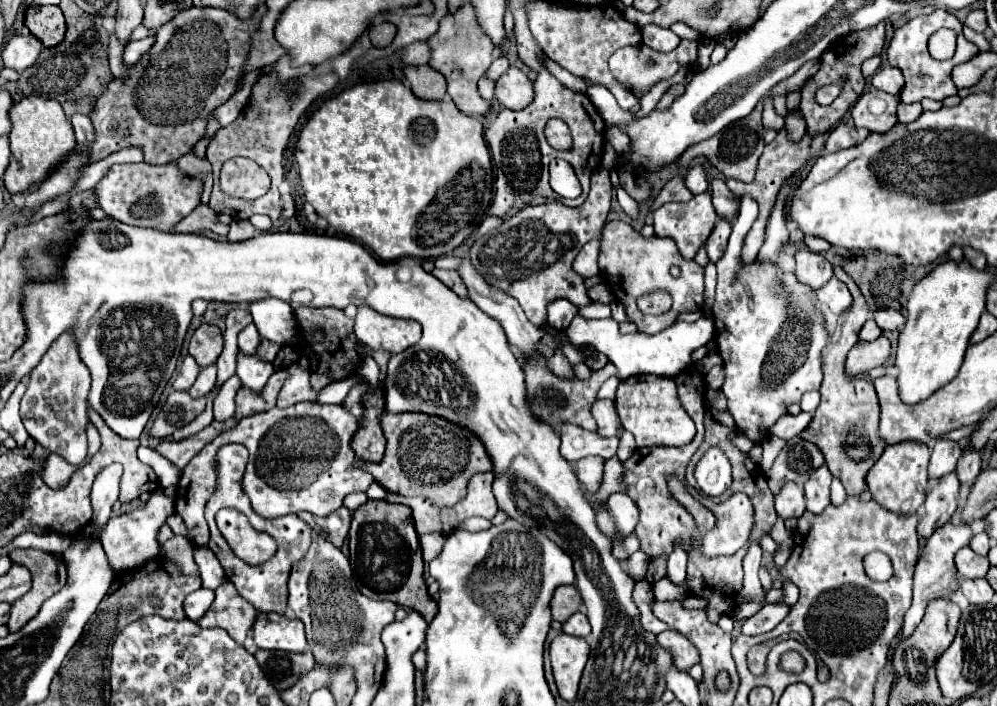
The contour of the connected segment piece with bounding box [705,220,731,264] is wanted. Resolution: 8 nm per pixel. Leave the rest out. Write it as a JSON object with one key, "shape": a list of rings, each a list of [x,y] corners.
{"shape":[[[719,220],[715,230],[711,232],[707,244],[705,244],[705,250],[707,250],[707,256],[709,256],[709,262],[717,262],[721,256],[723,256],[723,250],[727,248],[727,238],[731,234],[731,224],[729,222],[723,222]]]}

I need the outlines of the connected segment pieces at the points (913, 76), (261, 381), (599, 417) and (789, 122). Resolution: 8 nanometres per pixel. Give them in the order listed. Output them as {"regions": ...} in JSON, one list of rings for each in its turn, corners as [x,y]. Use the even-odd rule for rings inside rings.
{"regions":[[[[935,10],[933,14],[929,16],[917,16],[913,20],[909,20],[905,26],[897,28],[889,46],[887,46],[887,64],[893,66],[893,68],[899,68],[905,76],[905,86],[899,94],[901,102],[903,104],[911,104],[911,102],[921,102],[923,98],[933,98],[933,100],[943,100],[947,96],[955,96],[957,94],[957,86],[953,84],[951,80],[951,70],[957,66],[957,64],[963,64],[967,60],[971,60],[973,56],[979,54],[979,48],[971,42],[965,40],[963,32],[961,32],[961,22],[945,12],[945,10]],[[939,28],[953,28],[957,32],[957,52],[953,58],[949,60],[935,60],[931,58],[929,50],[927,50],[927,40],[933,32],[937,32]]],[[[241,350],[237,352],[237,376],[243,382],[243,386],[251,390],[261,390],[273,372],[273,364],[265,362],[257,354],[243,354]]],[[[597,400],[593,404],[593,418],[597,420],[599,426],[599,434],[601,436],[617,436],[619,432],[619,418],[615,412],[615,404],[613,400]]],[[[797,112],[785,116],[785,126],[787,126],[787,130],[789,130],[789,138],[795,140],[795,142],[797,142],[797,140],[801,138],[801,134],[805,132],[805,120],[803,120],[803,116],[797,114]]]]}

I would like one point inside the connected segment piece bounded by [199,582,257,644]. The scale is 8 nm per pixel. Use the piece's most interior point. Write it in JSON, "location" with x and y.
{"location":[229,611]}

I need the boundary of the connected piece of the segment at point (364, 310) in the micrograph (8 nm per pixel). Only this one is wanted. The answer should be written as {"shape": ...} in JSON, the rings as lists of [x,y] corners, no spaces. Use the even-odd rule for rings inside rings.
{"shape":[[[359,306],[355,316],[355,336],[371,350],[387,350],[397,354],[419,342],[421,326],[415,320],[397,320],[391,316],[381,316],[373,308]]]}

